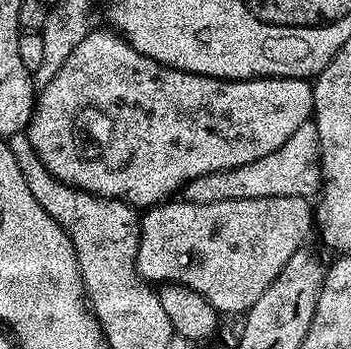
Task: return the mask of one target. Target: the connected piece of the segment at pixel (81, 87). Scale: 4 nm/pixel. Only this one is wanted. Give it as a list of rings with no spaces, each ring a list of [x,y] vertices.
[[[98,28],[91,29],[89,34],[72,48],[72,56],[64,60],[60,72],[52,76],[37,91],[34,103],[34,115],[30,117],[28,137],[36,156],[44,164],[44,168],[52,176],[56,176],[64,184],[75,186],[77,190],[87,190],[99,198],[121,198],[129,206],[149,208],[160,206],[163,202],[173,199],[198,176],[208,176],[208,172],[220,172],[228,168],[240,168],[240,164],[252,164],[252,160],[260,160],[260,156],[268,156],[268,152],[276,152],[300,124],[311,121],[314,112],[314,87],[305,78],[248,78],[244,82],[231,82],[224,78],[209,78],[192,72],[174,70],[170,66],[162,66],[148,56],[136,52],[126,43],[125,38],[117,33]]]

